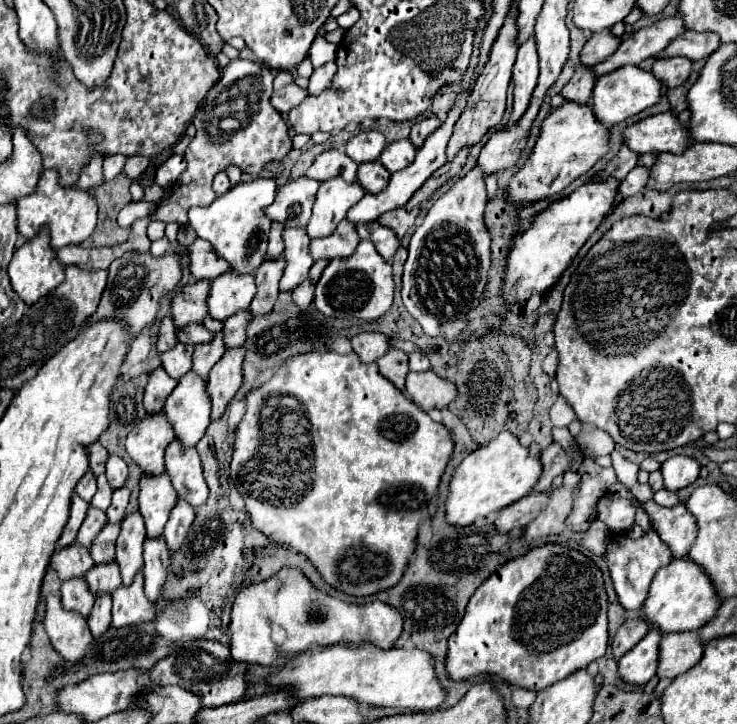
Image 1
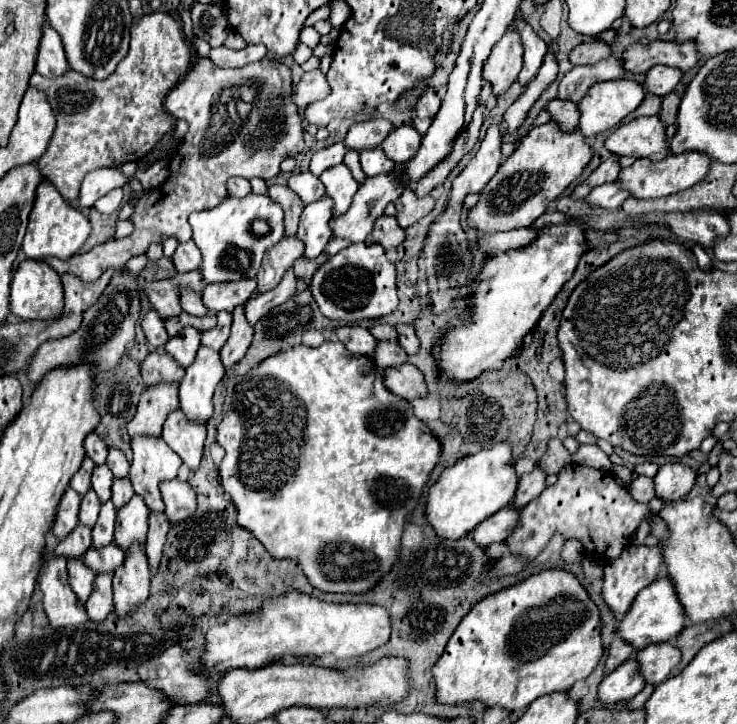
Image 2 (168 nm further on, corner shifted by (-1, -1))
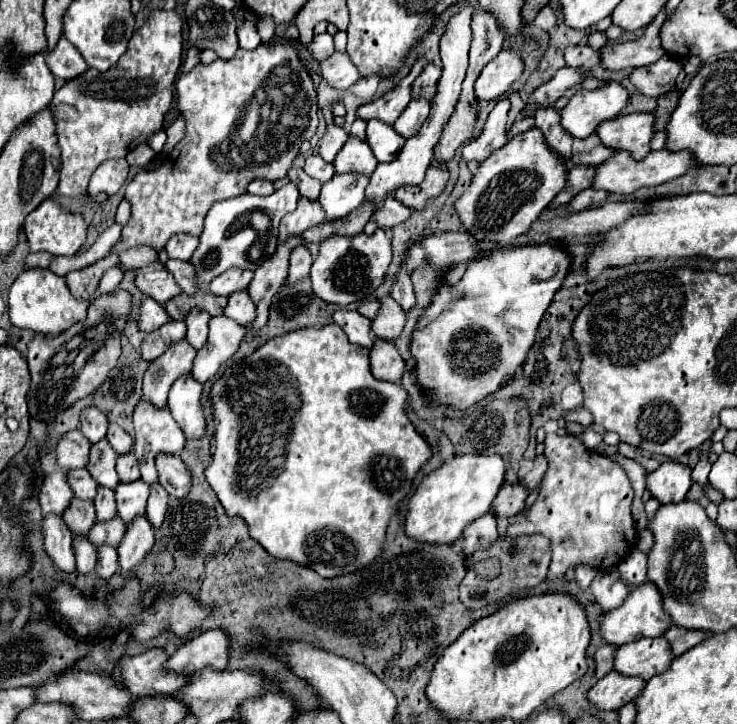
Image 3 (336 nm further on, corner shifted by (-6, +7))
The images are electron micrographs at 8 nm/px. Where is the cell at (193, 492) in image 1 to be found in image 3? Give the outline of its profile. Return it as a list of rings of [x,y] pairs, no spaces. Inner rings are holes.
[[[192,373],[188,377],[180,377],[178,381],[174,381],[170,389],[168,407],[188,439],[202,437],[206,429],[206,421],[200,407],[200,393],[202,383],[194,381]]]

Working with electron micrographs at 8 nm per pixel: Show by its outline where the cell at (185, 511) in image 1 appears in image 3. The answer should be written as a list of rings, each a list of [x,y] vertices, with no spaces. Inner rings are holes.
[[[158,453],[156,469],[158,469],[158,481],[168,491],[168,495],[182,499],[190,491],[192,477],[180,457],[174,457],[170,453]]]

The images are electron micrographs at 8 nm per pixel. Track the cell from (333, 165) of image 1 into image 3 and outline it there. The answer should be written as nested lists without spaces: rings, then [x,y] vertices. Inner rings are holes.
[[[326,105],[326,107],[322,109],[322,115],[324,115],[324,121],[326,121],[326,133],[324,133],[324,137],[320,139],[320,155],[322,155],[328,163],[332,163],[334,157],[338,155],[338,151],[342,149],[344,141],[346,141],[346,131],[334,123],[332,105]]]

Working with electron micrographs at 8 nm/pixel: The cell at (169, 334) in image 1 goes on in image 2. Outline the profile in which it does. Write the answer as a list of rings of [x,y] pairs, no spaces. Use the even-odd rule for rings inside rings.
[[[151,309],[145,317],[143,317],[143,331],[145,331],[145,337],[147,337],[147,343],[157,349],[157,347],[163,347],[167,341],[169,341],[169,335],[165,331],[165,325],[163,325],[163,319]]]

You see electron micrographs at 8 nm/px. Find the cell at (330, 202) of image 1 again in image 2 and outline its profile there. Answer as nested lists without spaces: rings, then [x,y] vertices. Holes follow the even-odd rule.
[[[341,163],[321,173],[321,183],[325,185],[325,197],[333,201],[333,217],[347,213],[353,195],[359,189],[359,183],[353,179],[351,171]]]

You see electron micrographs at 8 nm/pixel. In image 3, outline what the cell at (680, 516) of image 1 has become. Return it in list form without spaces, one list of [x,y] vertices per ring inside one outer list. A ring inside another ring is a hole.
[[[546,435],[544,455],[548,469],[542,477],[538,497],[528,511],[508,519],[506,535],[544,535],[550,541],[550,579],[562,577],[570,567],[590,565],[594,569],[616,567],[634,547],[636,529],[630,515],[634,489],[626,471],[600,453],[582,449],[572,435]]]

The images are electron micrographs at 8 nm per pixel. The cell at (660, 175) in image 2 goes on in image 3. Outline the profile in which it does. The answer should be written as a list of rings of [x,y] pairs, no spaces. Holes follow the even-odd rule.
[[[666,149],[652,151],[640,161],[632,159],[626,151],[616,151],[614,157],[606,159],[602,165],[596,167],[592,189],[602,189],[602,191],[608,191],[608,193],[634,193],[638,187],[660,185],[664,181],[676,179],[676,177],[684,175],[692,165],[694,165],[694,159],[688,151],[676,151],[676,153],[666,151]]]

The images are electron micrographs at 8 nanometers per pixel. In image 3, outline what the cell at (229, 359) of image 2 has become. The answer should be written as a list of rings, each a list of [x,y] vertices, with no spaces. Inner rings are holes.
[[[288,237],[288,241],[280,243],[276,253],[260,269],[254,271],[254,279],[248,287],[248,291],[250,291],[250,297],[256,301],[258,315],[250,327],[260,329],[262,325],[266,325],[272,297],[278,293],[278,289],[286,281],[286,273],[288,273],[288,265],[290,265],[290,261],[288,261],[290,253],[292,253],[292,249],[296,249],[302,243],[304,243],[302,237]]]

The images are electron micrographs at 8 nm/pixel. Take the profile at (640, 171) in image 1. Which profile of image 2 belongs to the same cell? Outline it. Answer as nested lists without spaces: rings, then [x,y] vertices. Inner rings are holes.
[[[613,181],[613,183],[605,183],[605,185],[599,185],[597,189],[593,189],[593,191],[587,195],[585,201],[587,201],[591,207],[617,209],[627,197],[629,197],[629,193],[625,193],[625,189],[621,189],[621,183],[619,183],[619,181]]]

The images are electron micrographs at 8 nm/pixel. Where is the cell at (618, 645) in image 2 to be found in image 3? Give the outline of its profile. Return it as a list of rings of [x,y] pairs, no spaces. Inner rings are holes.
[[[602,645],[596,653],[594,653],[594,661],[596,661],[596,677],[604,677],[606,673],[612,671],[614,665],[614,645]]]

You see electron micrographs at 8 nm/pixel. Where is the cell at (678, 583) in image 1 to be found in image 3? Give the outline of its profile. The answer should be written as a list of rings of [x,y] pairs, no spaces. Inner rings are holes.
[[[642,583],[638,587],[634,587],[626,601],[612,609],[612,611],[606,611],[604,617],[602,617],[602,639],[604,643],[608,645],[614,645],[614,647],[620,647],[624,643],[630,643],[634,639],[640,639],[640,637],[658,637],[662,635],[668,627],[672,625],[670,617],[666,617],[666,613],[662,611],[662,595],[658,593],[658,589],[652,585],[652,583]]]

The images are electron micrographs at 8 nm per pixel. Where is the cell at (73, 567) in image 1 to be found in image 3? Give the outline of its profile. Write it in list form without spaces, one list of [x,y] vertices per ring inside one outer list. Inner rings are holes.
[[[72,499],[70,505],[66,507],[66,513],[62,513],[62,519],[70,527],[72,533],[76,535],[86,535],[92,525],[96,523],[96,513],[94,513],[94,503],[92,501],[78,501]]]

